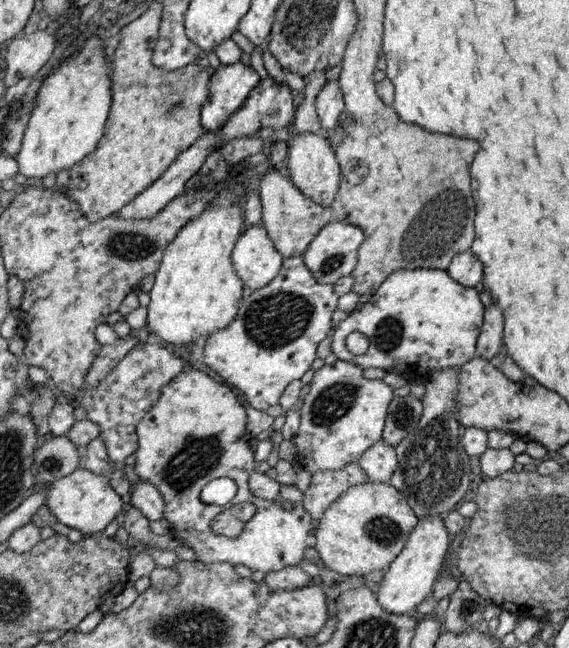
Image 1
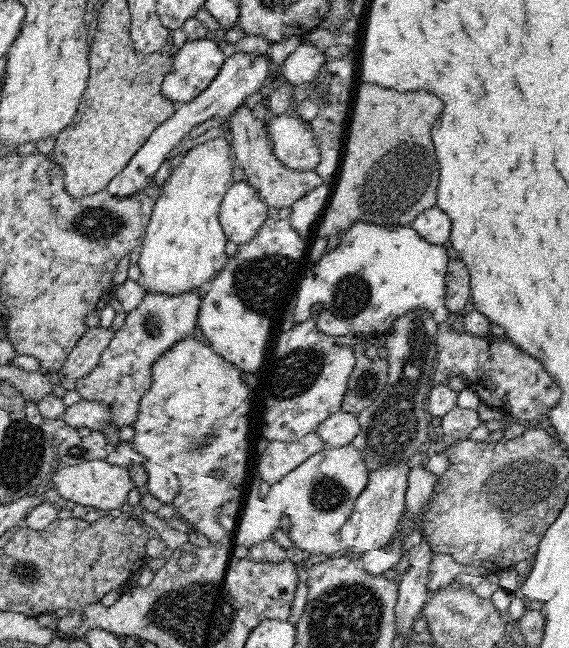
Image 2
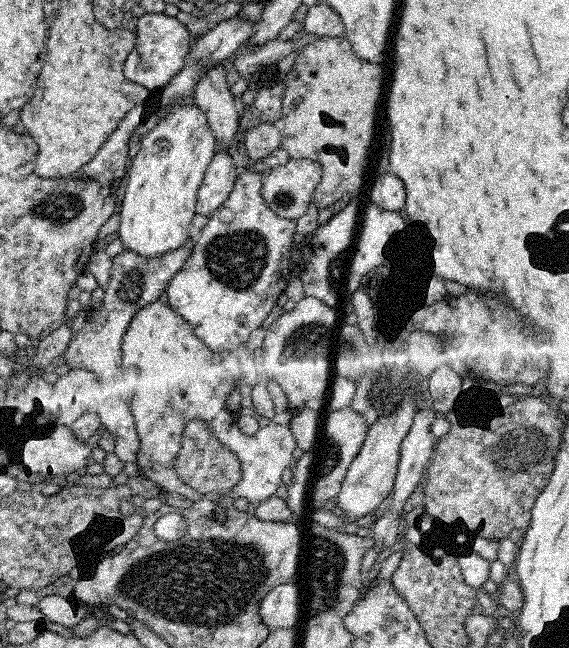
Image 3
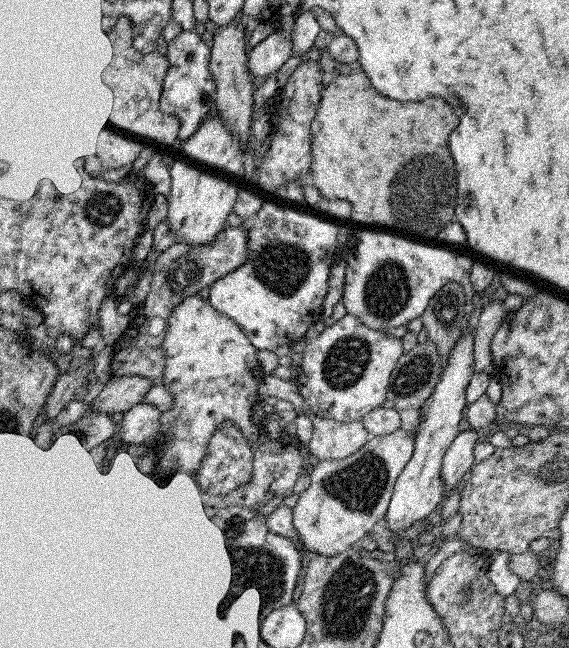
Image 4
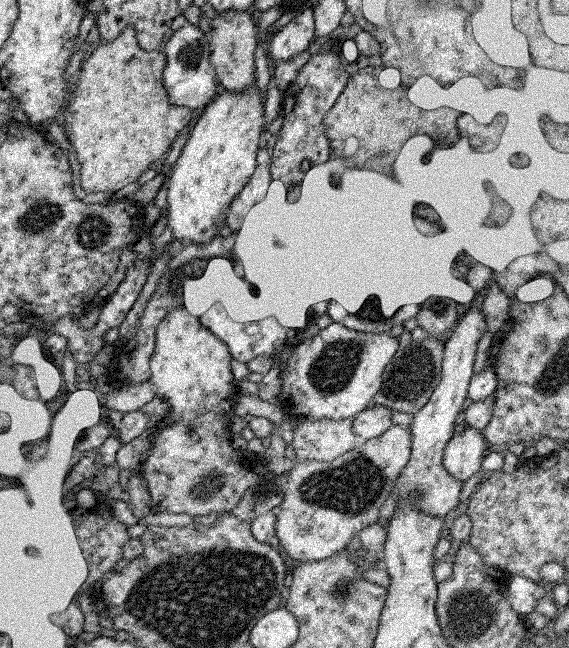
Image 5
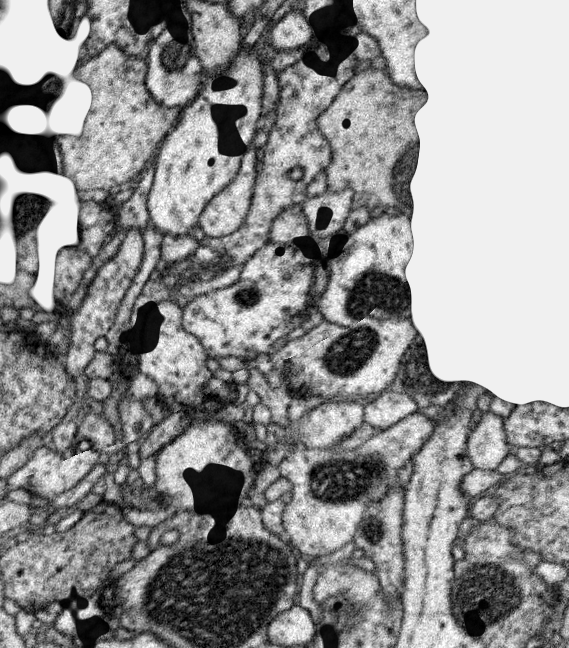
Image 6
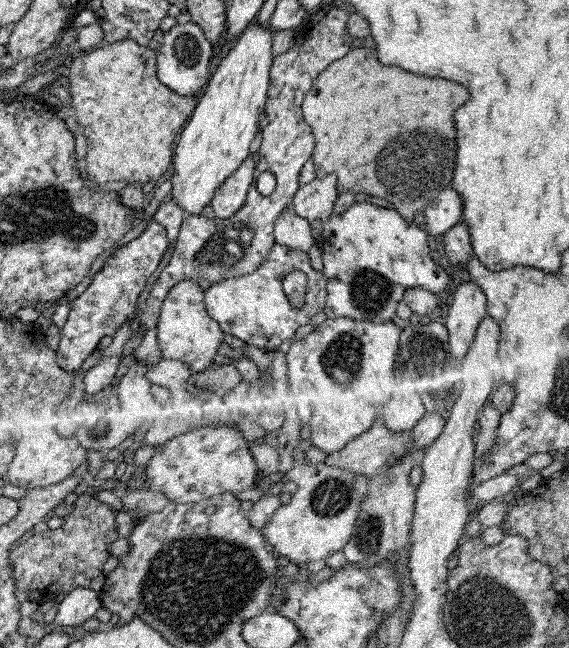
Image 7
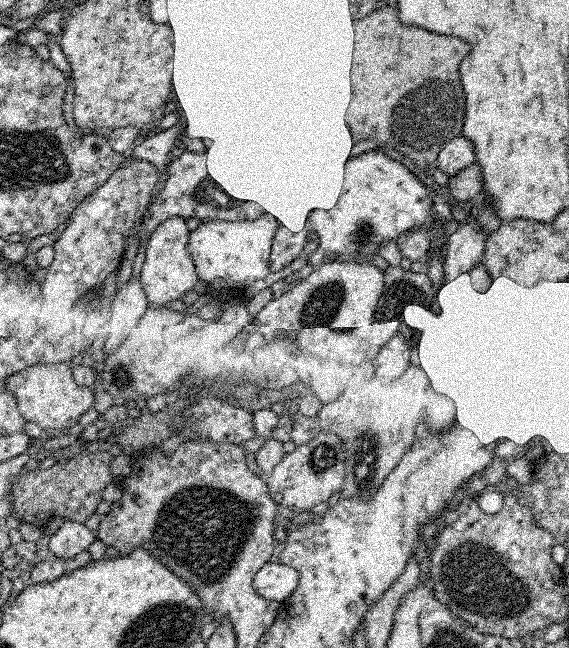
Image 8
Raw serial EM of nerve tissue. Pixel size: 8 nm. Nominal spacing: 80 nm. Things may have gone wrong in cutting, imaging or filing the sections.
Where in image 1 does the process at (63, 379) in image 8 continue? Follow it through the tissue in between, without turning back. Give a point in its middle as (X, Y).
(82, 501)

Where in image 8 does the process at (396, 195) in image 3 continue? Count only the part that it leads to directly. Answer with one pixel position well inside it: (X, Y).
(455, 157)

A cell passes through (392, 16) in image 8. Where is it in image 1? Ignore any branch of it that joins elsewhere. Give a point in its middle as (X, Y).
(409, 190)

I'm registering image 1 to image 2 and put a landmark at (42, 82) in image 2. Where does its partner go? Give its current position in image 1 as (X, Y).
(62, 105)

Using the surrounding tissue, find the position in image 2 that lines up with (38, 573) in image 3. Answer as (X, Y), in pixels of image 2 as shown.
(77, 597)

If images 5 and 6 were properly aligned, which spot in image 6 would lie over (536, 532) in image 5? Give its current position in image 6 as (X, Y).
(552, 518)

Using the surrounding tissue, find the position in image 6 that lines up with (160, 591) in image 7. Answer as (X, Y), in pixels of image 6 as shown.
(176, 593)

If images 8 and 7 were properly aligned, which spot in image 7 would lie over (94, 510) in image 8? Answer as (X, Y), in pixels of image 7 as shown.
(93, 572)

